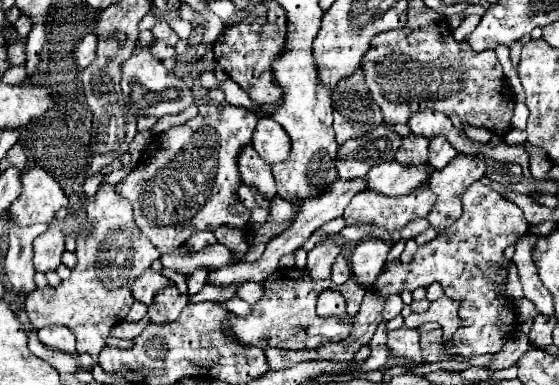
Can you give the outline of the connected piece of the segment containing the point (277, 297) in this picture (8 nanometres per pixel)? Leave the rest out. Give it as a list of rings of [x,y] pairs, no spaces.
[[[278,268],[264,282],[264,296],[260,298],[258,304],[252,306],[252,314],[248,318],[238,318],[236,314],[230,312],[230,318],[226,324],[228,332],[234,332],[242,344],[258,346],[258,348],[274,346],[274,348],[284,348],[284,350],[312,350],[312,348],[324,346],[326,342],[342,342],[350,336],[352,322],[342,322],[338,318],[320,318],[316,316],[316,310],[314,310],[318,292],[326,288],[334,288],[346,298],[348,314],[350,318],[354,318],[366,290],[362,284],[356,284],[356,280],[348,280],[340,286],[336,286],[330,280],[312,284],[306,278],[306,270]]]

